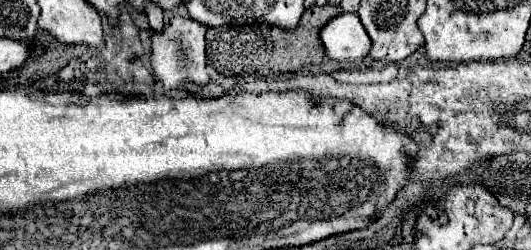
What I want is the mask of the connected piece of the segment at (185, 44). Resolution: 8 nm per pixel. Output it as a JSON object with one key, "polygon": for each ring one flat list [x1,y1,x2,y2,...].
{"polygon":[[174,16,168,26,162,30,150,28,150,44,152,44,152,72,154,80,162,84,164,94,168,96,186,96,192,94,188,84,204,86,210,82,206,72,206,26,184,16]]}

